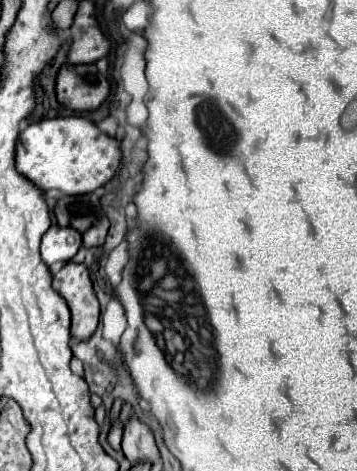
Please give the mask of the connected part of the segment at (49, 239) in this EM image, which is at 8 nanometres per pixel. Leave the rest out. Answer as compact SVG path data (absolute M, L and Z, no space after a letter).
M53 224L41 240L43 262L45 264L53 264L57 260L69 262L77 254L77 250L83 246L81 238L83 236L77 230L69 230L69 228L61 228Z

